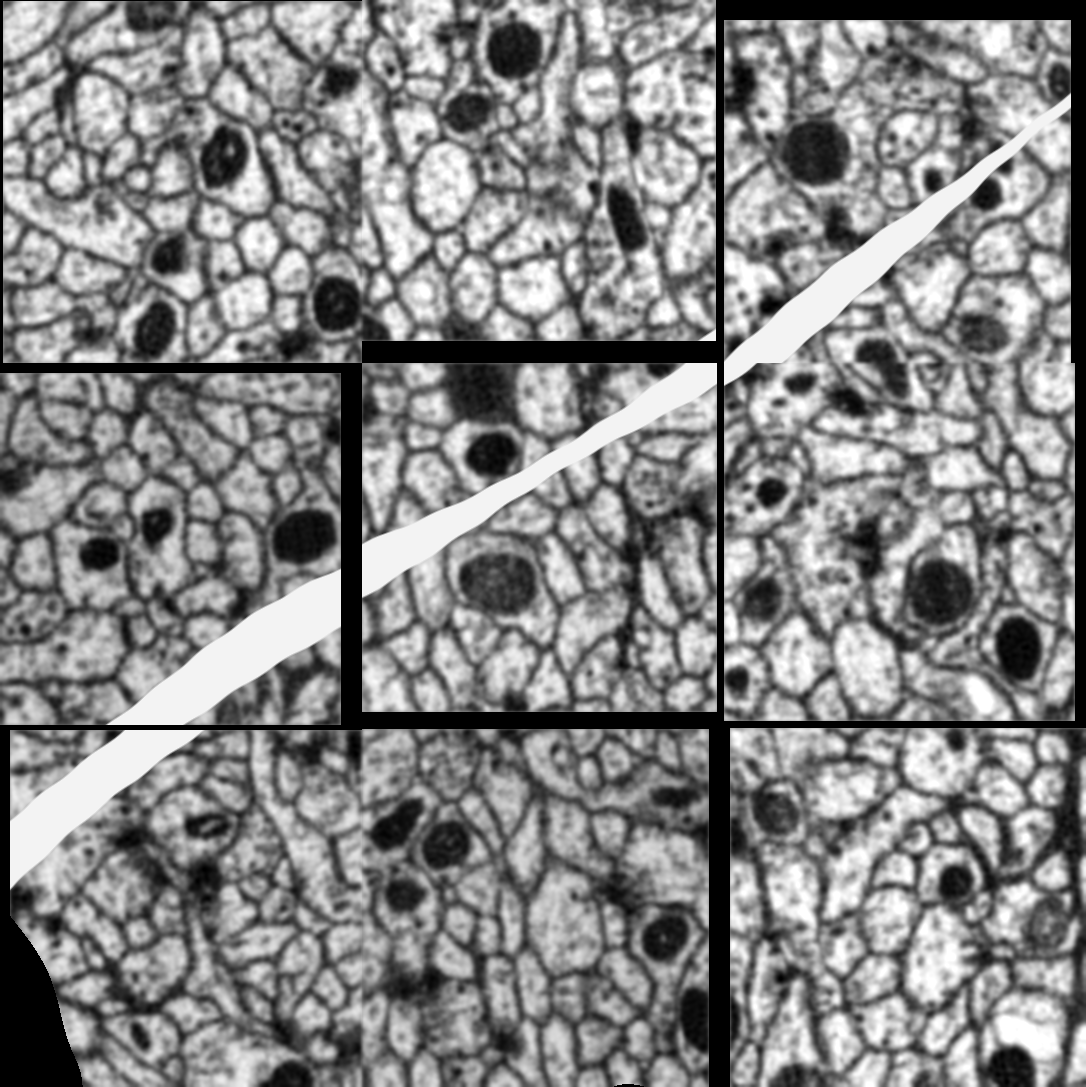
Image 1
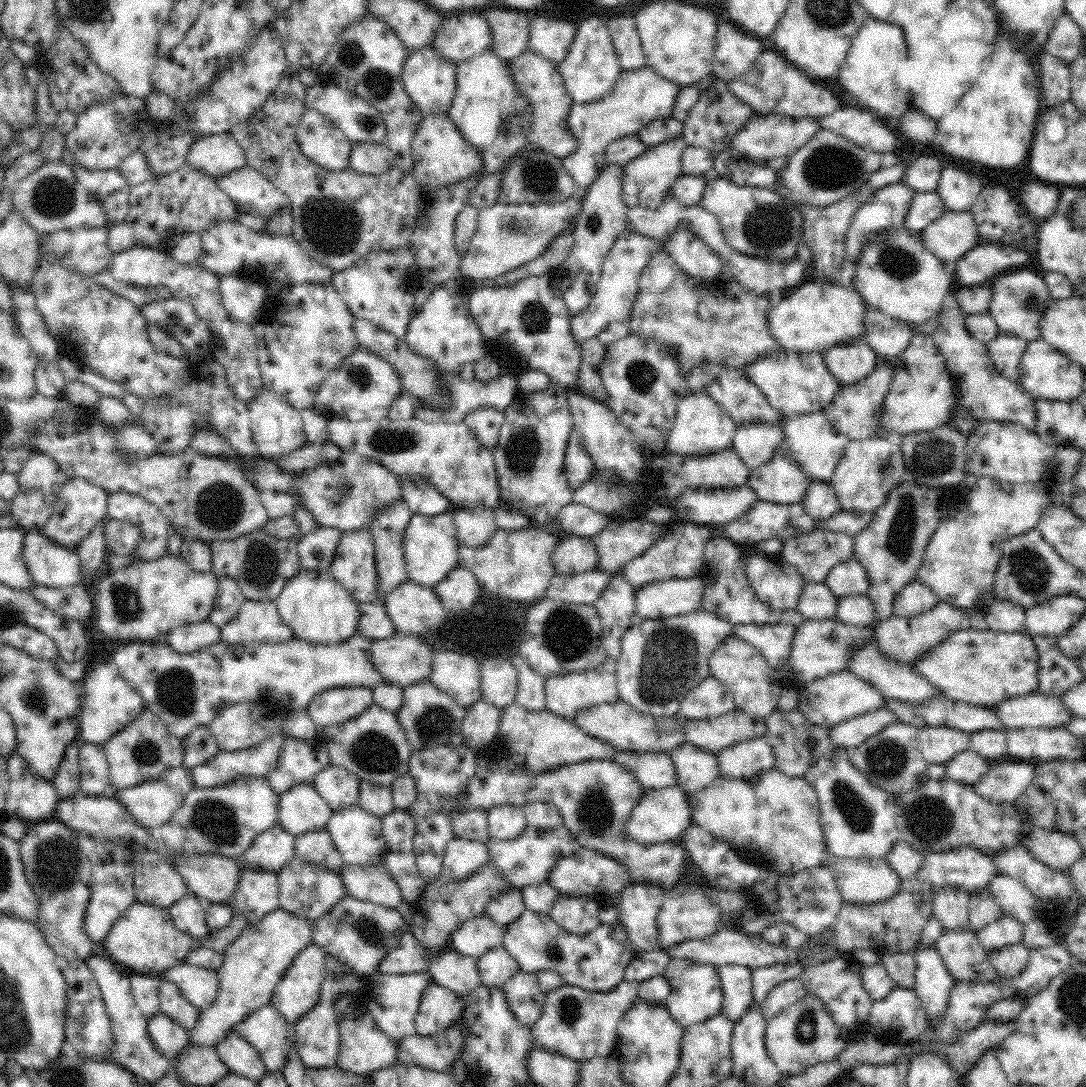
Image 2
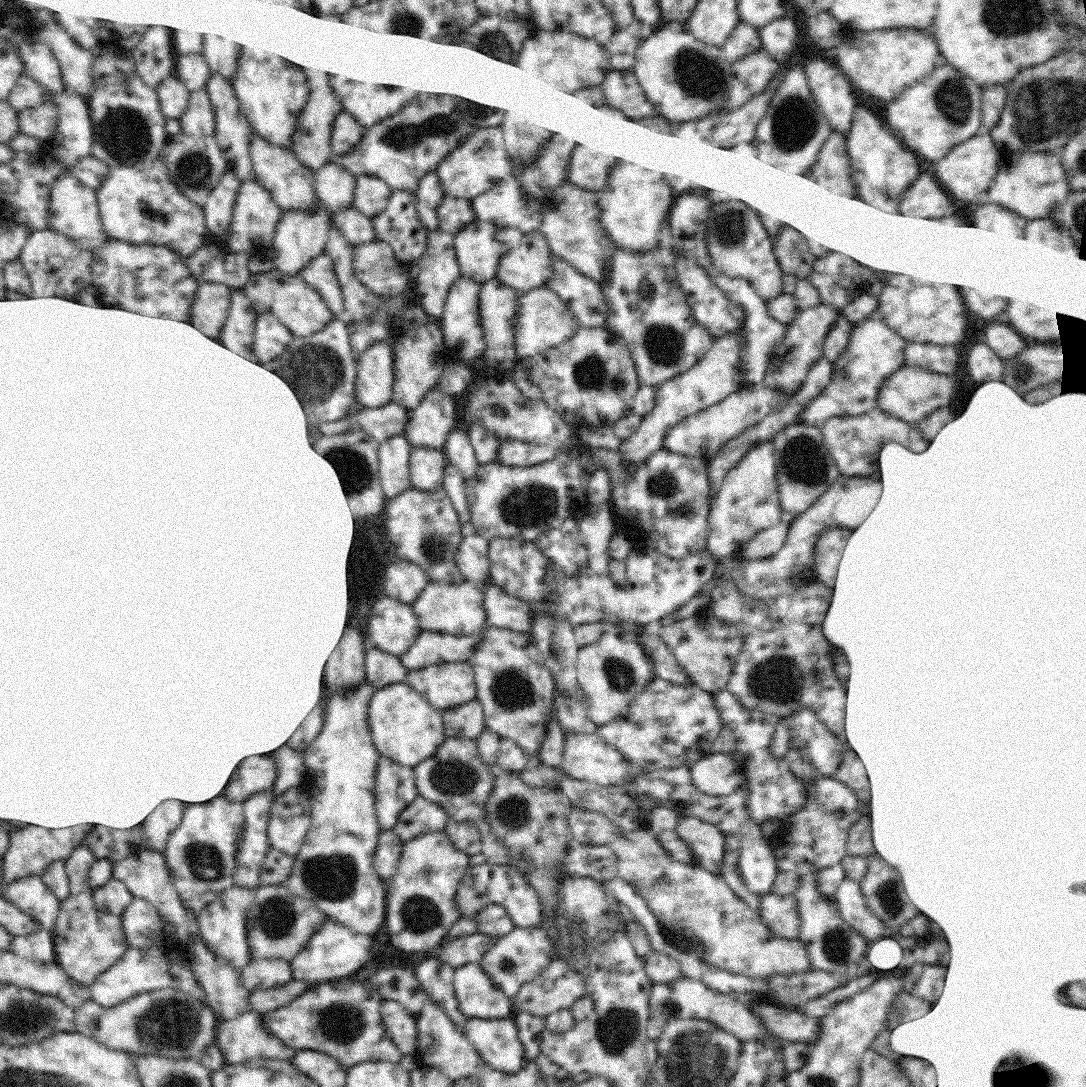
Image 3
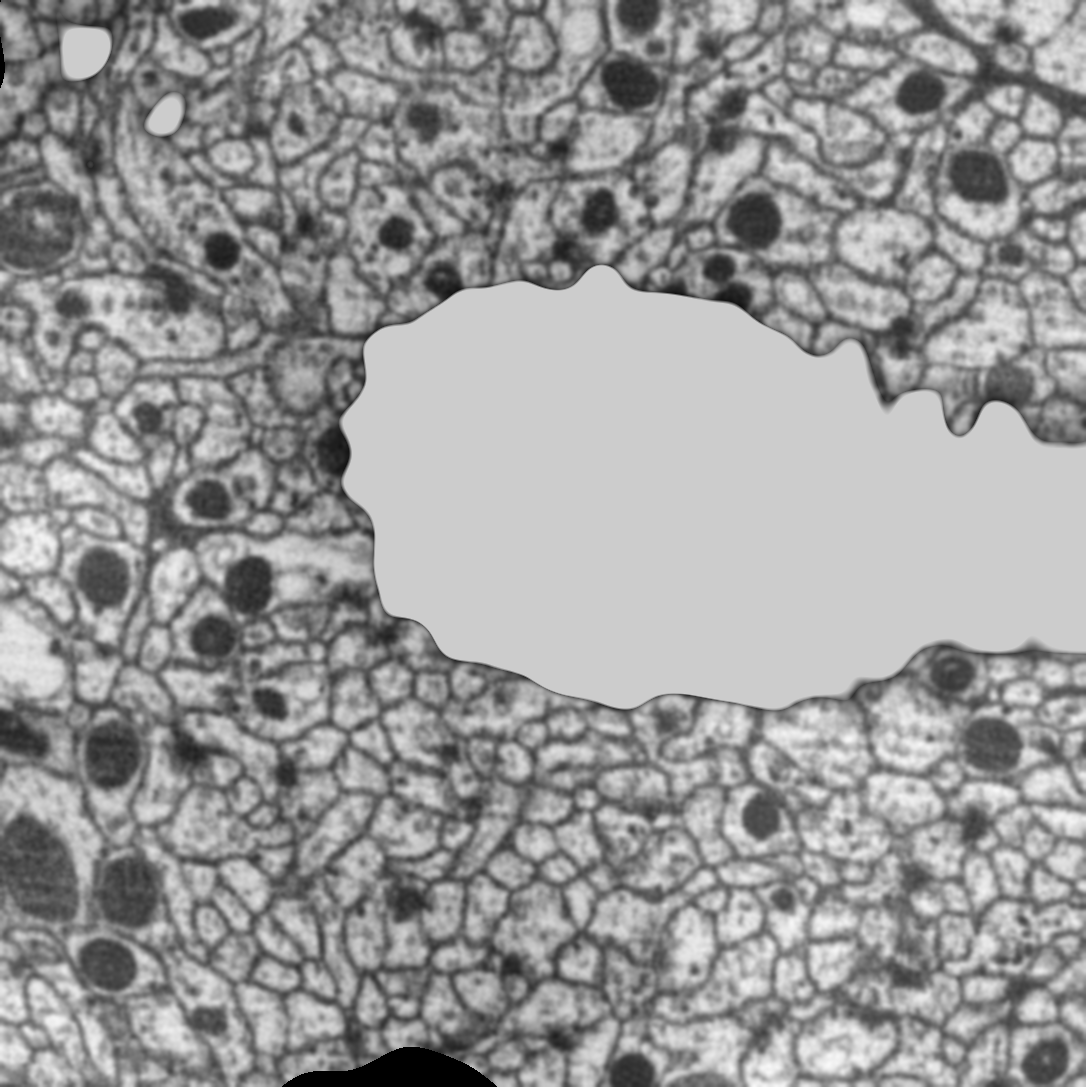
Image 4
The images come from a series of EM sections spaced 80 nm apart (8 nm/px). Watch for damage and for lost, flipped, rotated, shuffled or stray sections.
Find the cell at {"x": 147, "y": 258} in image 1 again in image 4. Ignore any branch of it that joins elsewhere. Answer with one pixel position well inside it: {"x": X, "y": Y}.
{"x": 357, "y": 774}

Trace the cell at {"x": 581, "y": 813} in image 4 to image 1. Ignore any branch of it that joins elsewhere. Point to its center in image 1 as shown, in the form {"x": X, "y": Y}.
{"x": 158, "y": 565}

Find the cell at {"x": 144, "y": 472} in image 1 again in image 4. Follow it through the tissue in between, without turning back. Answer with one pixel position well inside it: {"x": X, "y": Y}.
{"x": 559, "y": 869}

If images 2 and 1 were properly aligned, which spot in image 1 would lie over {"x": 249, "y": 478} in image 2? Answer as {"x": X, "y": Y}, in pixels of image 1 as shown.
{"x": 547, "y": 73}

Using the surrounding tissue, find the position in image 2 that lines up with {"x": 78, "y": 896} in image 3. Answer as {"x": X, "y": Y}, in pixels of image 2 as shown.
{"x": 193, "y": 946}

